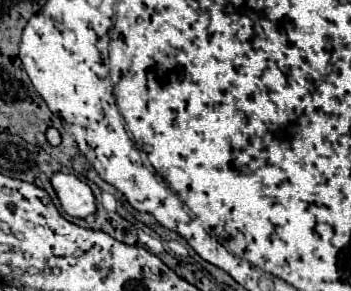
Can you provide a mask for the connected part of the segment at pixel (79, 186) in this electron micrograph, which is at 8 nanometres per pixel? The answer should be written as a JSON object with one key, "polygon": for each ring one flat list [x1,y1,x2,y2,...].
{"polygon":[[55,173,51,177,51,185,57,193,57,199,65,213,71,217,87,217,95,213,95,197,87,183,77,179,71,173]]}

